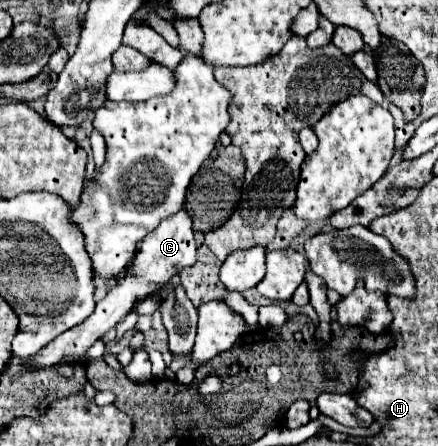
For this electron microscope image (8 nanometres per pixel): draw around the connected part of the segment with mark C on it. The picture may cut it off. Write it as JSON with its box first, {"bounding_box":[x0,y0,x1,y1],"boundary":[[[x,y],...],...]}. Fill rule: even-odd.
{"bounding_box":[34,209,198,369],"boundary":[[[180,209],[170,219],[164,219],[156,227],[156,231],[152,231],[150,235],[144,237],[144,241],[140,243],[140,249],[132,261],[132,267],[126,271],[126,277],[120,279],[118,285],[102,301],[96,303],[94,313],[80,325],[64,331],[60,337],[56,337],[48,347],[44,347],[36,355],[36,359],[34,359],[36,367],[42,367],[42,369],[52,367],[60,359],[82,361],[86,351],[92,347],[92,343],[102,339],[112,327],[116,327],[116,323],[120,323],[134,309],[134,303],[138,299],[146,299],[148,295],[156,293],[160,287],[164,287],[176,273],[180,273],[186,267],[192,267],[192,263],[196,263],[196,257],[198,257],[198,247],[194,241],[192,219],[188,217],[186,209]]]}

